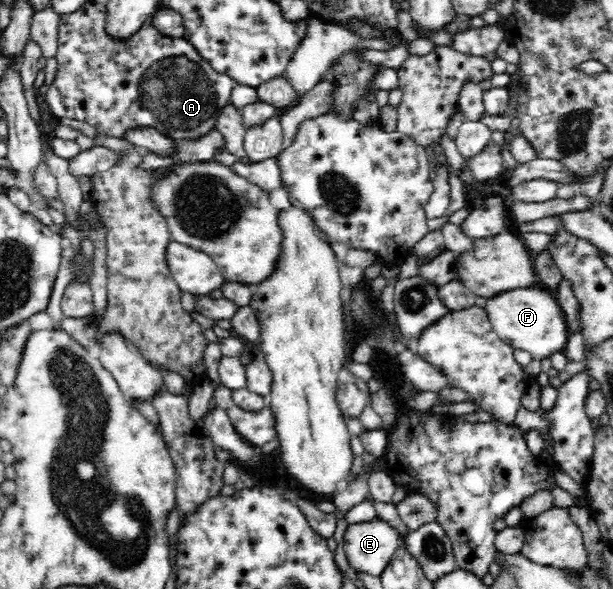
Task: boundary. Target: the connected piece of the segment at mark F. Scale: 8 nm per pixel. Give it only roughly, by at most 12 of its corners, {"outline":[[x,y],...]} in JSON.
{"outline":[[538,286],[497,293],[484,311],[493,332],[533,360],[564,351],[555,295]]}

